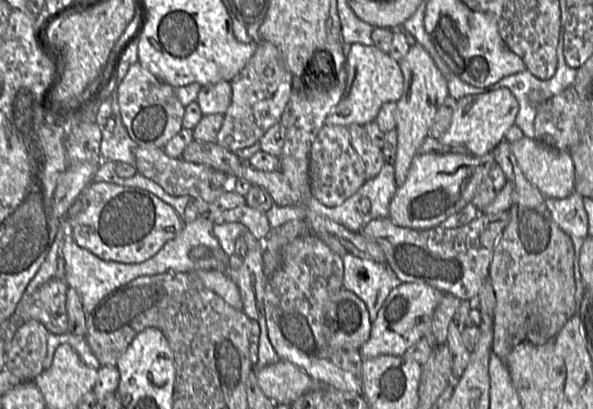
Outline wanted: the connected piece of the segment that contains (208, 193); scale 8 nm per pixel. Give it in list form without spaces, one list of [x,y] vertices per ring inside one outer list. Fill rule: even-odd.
[[[136,146],[133,153],[137,172],[156,182],[171,196],[188,195],[197,201],[212,203],[226,191],[224,188],[214,188],[211,185],[210,181],[214,169],[210,166],[169,157],[163,149],[157,147]]]

